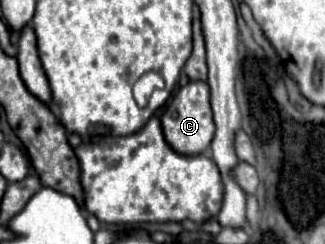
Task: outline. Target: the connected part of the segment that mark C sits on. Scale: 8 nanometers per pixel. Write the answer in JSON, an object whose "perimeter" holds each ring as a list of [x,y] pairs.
{"perimeter":[[[189,82],[187,86],[183,86],[175,98],[171,100],[171,104],[165,108],[163,118],[161,118],[161,126],[163,126],[163,134],[167,144],[183,154],[183,156],[197,156],[197,154],[207,154],[211,138],[215,134],[215,124],[213,124],[213,116],[211,116],[211,106],[209,106],[209,90],[205,82]]]}

